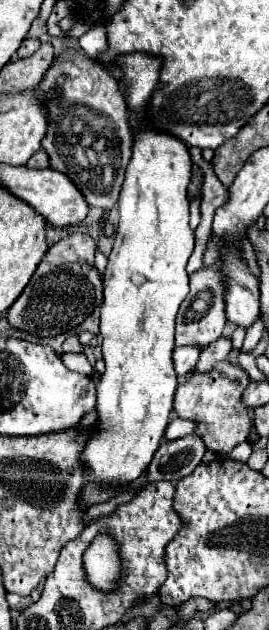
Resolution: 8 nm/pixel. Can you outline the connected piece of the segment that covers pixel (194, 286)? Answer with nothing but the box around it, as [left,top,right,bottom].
[176,266,226,346]

